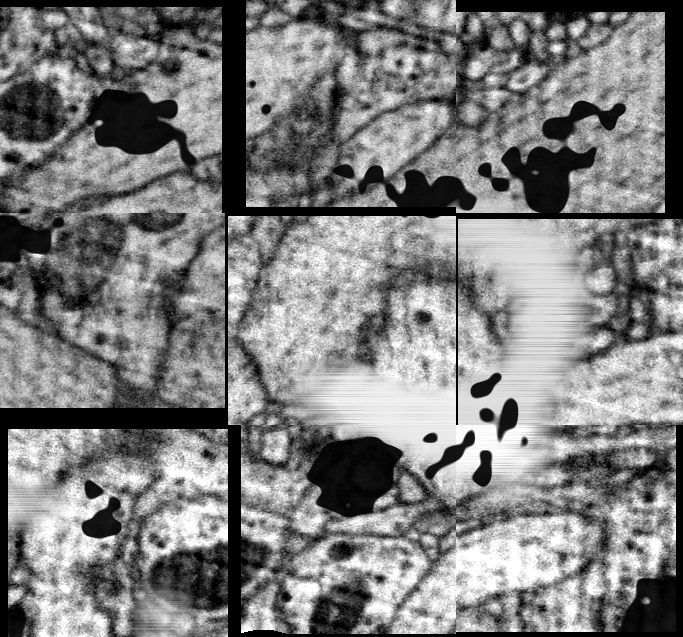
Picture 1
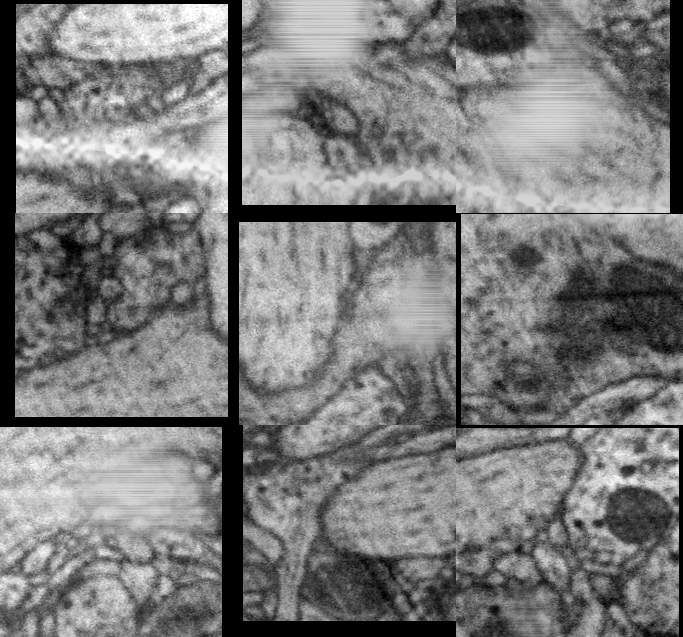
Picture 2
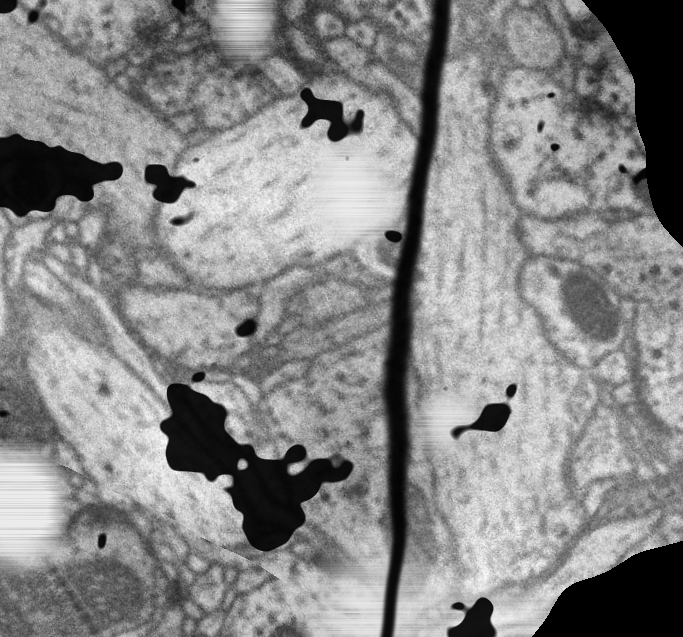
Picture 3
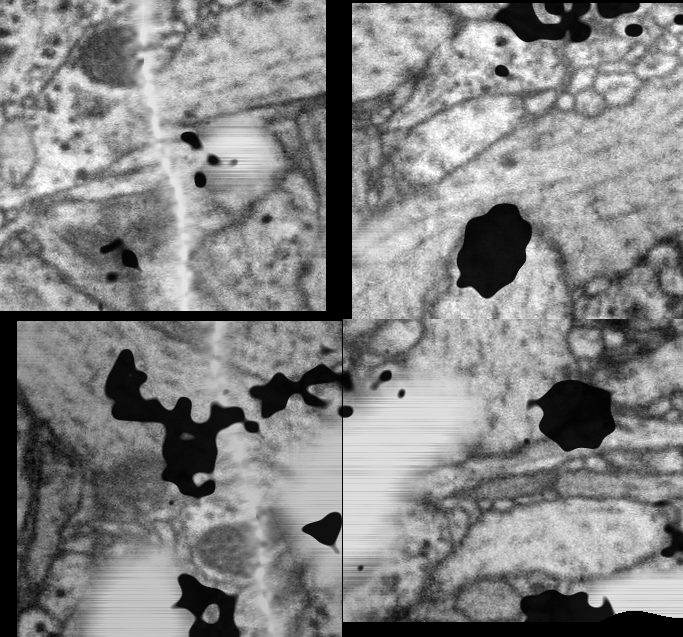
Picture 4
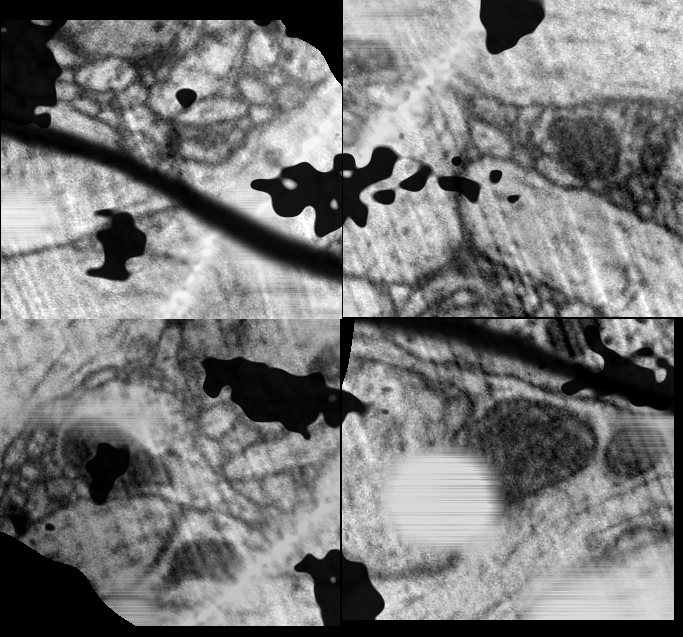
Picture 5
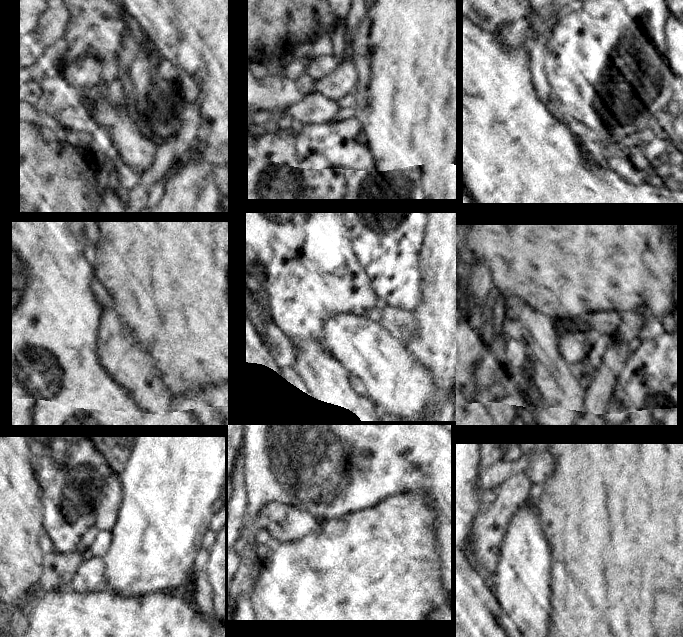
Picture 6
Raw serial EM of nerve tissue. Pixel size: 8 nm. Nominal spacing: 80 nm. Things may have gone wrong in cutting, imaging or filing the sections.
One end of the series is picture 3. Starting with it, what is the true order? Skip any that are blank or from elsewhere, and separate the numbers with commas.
3, 2, 4, 1, 6, 5

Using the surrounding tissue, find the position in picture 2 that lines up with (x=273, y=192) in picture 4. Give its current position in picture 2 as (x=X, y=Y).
(x=476, y=363)

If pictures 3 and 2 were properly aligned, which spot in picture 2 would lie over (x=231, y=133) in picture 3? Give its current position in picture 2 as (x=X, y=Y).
(x=208, y=278)

